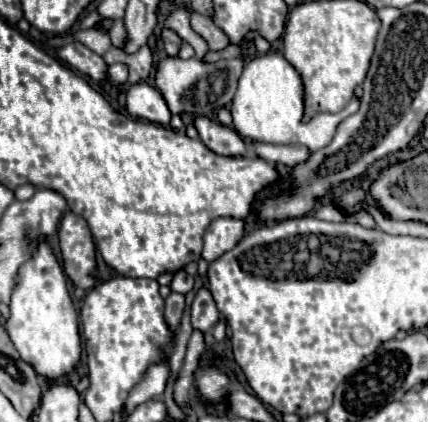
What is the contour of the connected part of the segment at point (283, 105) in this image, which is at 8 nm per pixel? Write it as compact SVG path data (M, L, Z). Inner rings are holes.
M269 50L267 54L259 54L247 62L243 76L239 80L239 88L231 102L233 128L241 138L249 138L253 142L263 144L301 144L311 152L325 148L335 134L335 128L341 120L359 110L361 100L357 96L335 114L319 112L309 122L303 122L305 114L305 92L303 80L299 72L287 62L287 58L279 50Z

